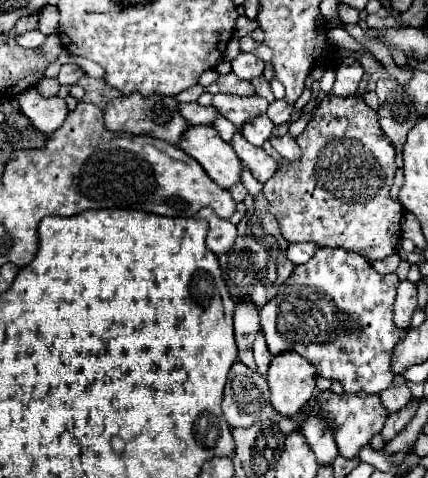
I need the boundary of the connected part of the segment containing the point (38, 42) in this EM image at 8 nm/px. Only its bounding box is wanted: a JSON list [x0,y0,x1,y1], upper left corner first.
[16,30,46,48]

